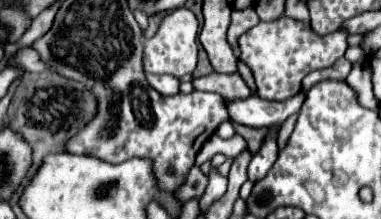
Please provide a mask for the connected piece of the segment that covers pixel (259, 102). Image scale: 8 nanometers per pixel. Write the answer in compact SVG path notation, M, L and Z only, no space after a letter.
M304 93L290 97L288 101L266 101L258 95L250 95L244 101L226 101L230 121L248 127L274 127L282 125L290 115L298 113L304 101Z

